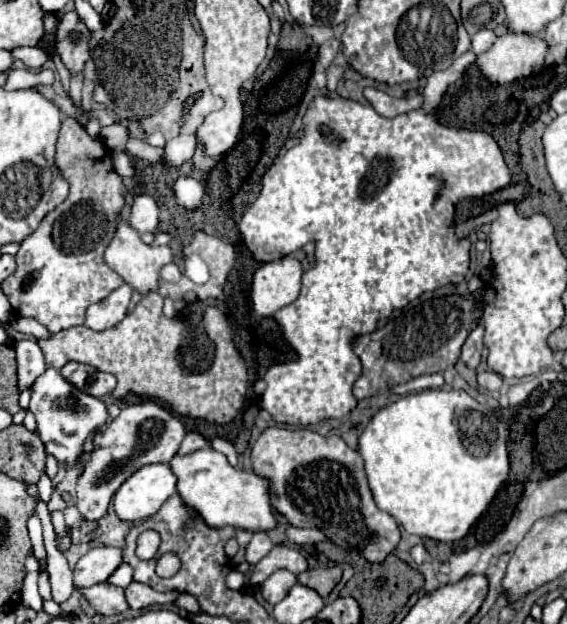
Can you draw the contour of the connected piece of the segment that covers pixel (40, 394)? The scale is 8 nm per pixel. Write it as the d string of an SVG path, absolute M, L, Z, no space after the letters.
M49 368L49 372L41 374L33 382L29 410L37 418L37 434L43 440L47 454L51 454L61 466L75 466L79 462L79 458L85 454L85 440L93 434L97 426L103 426L109 416L107 404L103 400L81 392L71 382L67 382L55 368Z

